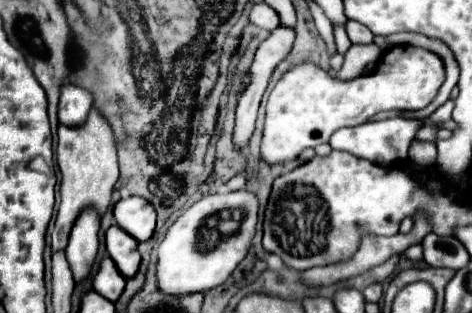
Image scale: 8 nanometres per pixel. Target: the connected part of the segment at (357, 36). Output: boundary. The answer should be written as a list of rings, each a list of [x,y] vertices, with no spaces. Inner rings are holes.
[[[356,21],[346,23],[346,33],[354,45],[356,43],[372,43],[372,37],[374,37],[368,27],[364,27],[362,23],[356,23]]]

